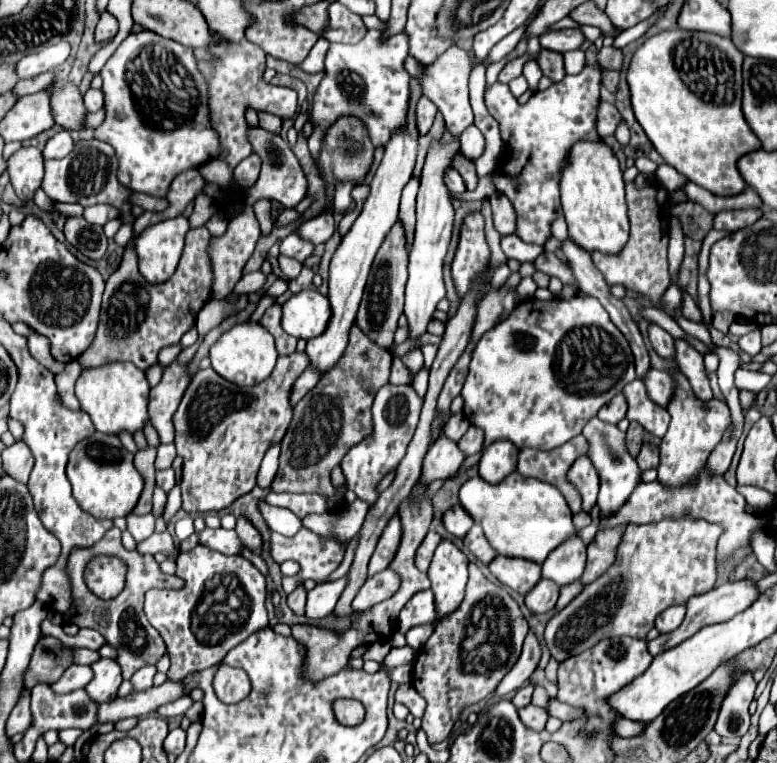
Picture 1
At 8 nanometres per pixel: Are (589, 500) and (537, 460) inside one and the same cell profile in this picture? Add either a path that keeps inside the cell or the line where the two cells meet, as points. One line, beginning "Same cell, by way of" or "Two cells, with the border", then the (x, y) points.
Two cells, with the border (582, 510), (581, 493), (574, 486), (574, 483), (568, 480), (568, 472), (572, 464), (579, 457), (588, 456)

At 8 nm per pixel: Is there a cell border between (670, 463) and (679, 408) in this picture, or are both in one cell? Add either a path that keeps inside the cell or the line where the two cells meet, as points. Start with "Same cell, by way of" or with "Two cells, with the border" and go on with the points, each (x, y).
Same cell, by way of (675, 436)

